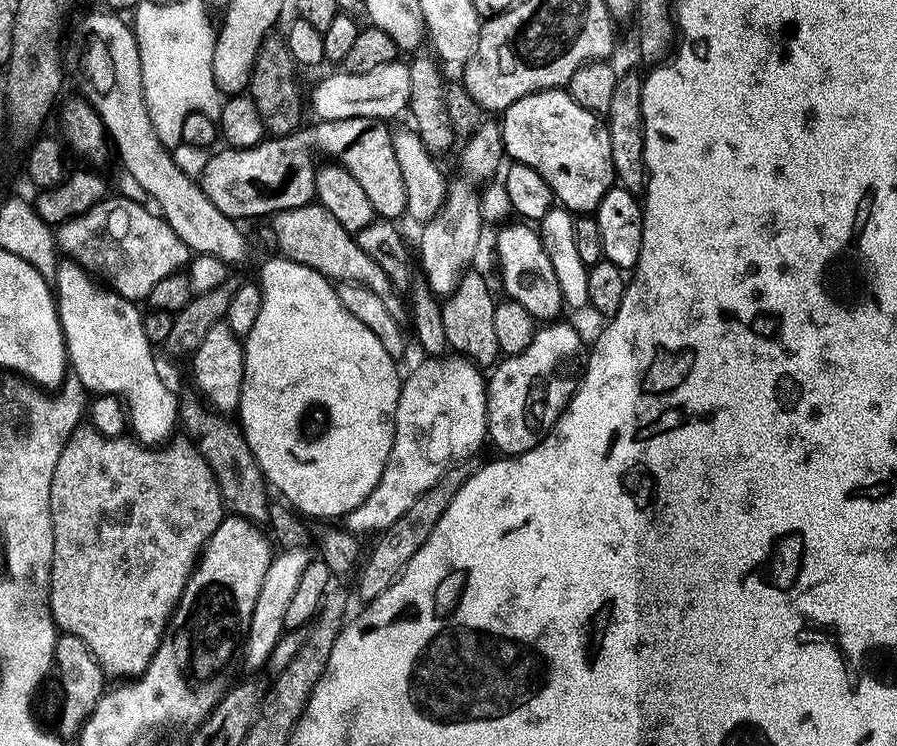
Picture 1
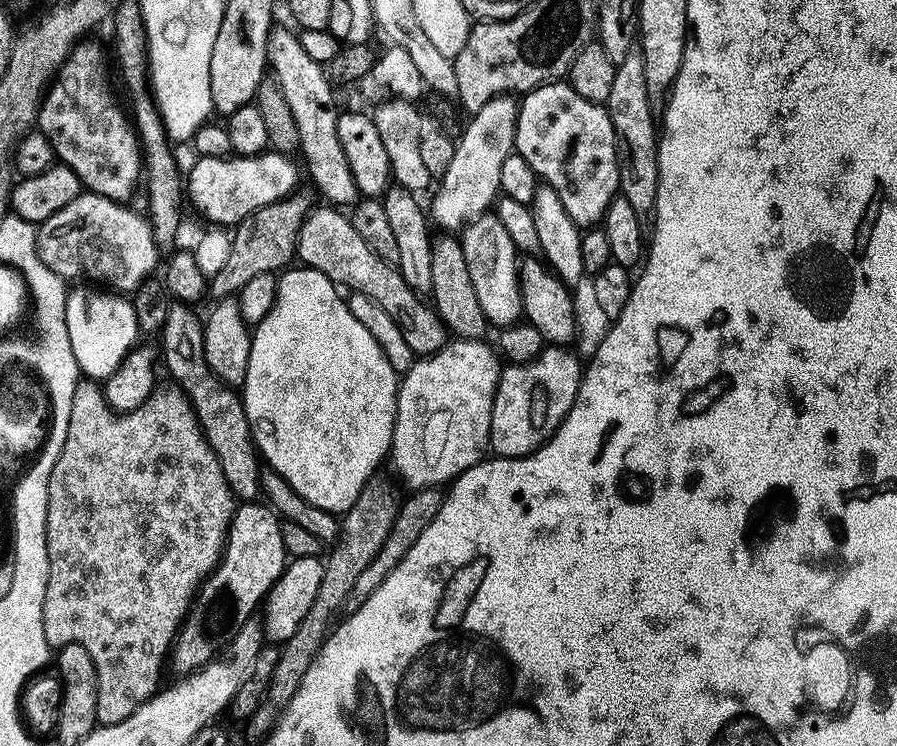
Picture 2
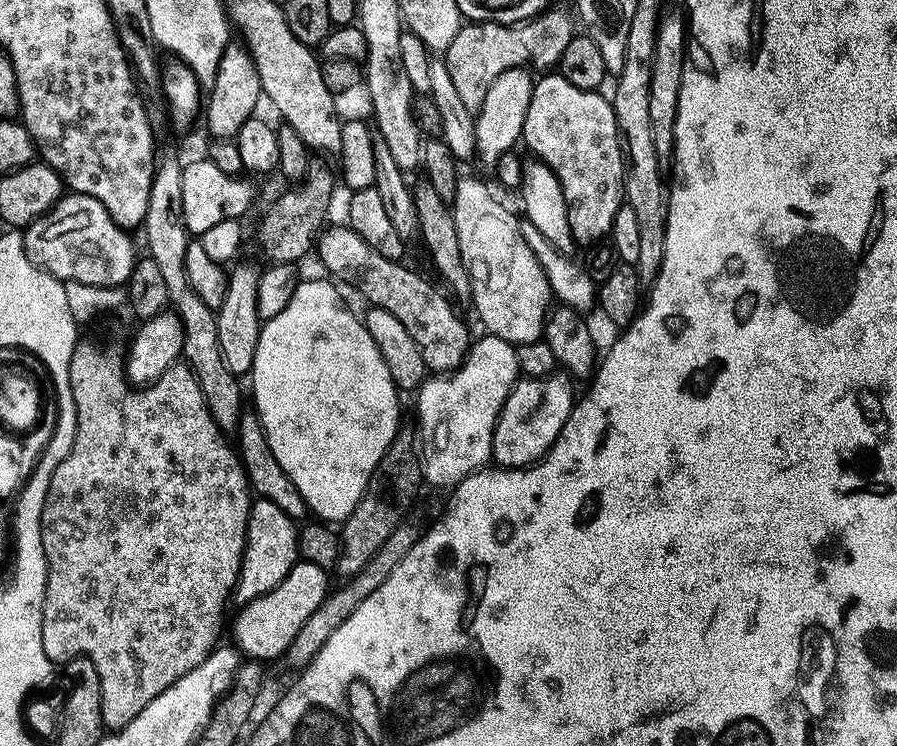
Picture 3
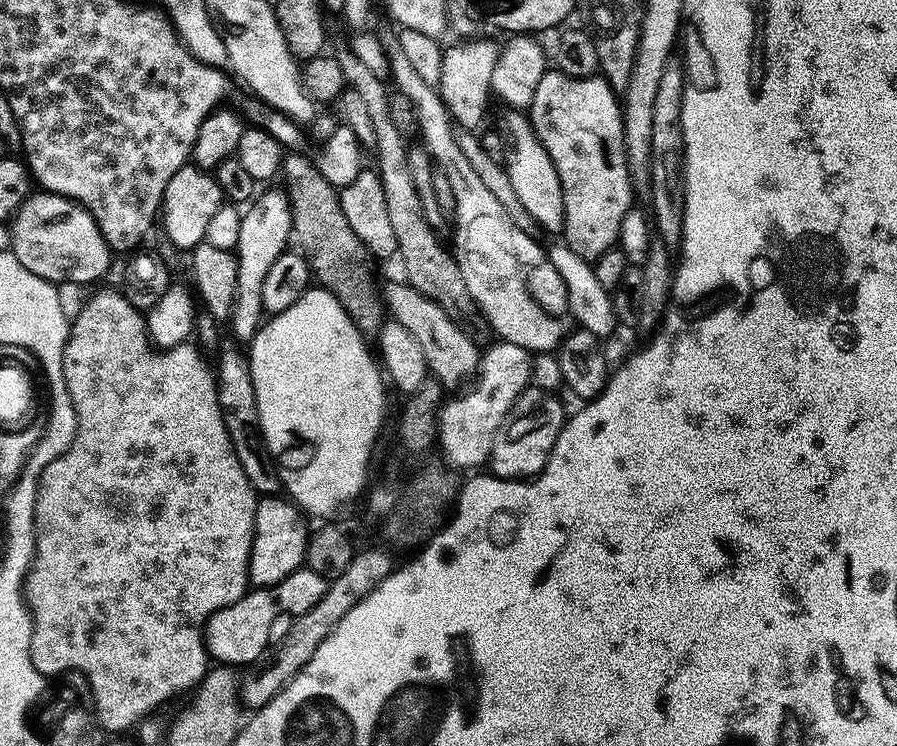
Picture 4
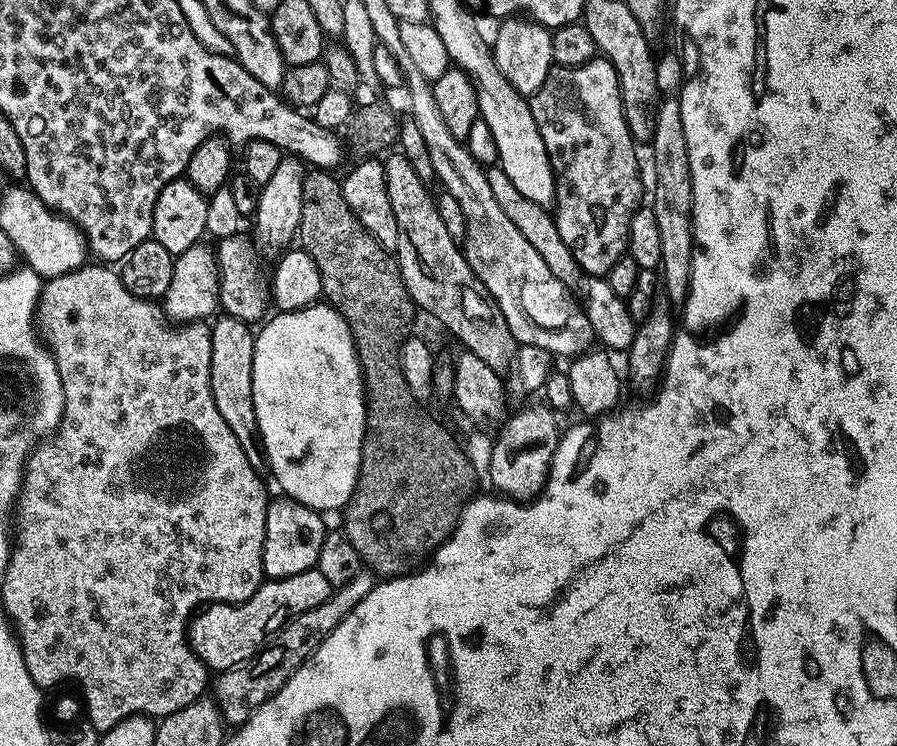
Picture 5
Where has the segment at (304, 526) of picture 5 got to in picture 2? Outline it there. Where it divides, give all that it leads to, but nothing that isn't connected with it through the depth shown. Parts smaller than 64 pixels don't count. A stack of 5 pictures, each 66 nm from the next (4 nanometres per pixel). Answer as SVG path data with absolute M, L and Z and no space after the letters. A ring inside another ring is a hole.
M241 503L232 520L232 528L228 532L228 545L224 548L224 558L219 568L204 581L199 593L198 603L188 614L188 619L181 629L180 635L170 653L170 668L177 672L177 677L185 678L199 672L217 659L229 647L236 635L247 626L247 622L257 615L256 607L263 605L271 596L277 582L284 577L288 569L290 557L284 541L284 524L280 516L267 503Z

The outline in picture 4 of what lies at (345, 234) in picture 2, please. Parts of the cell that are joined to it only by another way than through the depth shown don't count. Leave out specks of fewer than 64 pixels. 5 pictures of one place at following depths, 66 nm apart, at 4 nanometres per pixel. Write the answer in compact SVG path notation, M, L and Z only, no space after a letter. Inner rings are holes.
M407 282L388 284L385 288L383 286L382 299L391 319L397 324L406 326L406 330L414 334L418 346L422 346L422 354L428 363L429 373L439 380L445 389L452 390L463 380L471 381L479 373L482 348L463 332L465 329L459 323L451 320L442 306L434 303L425 294L419 293Z

